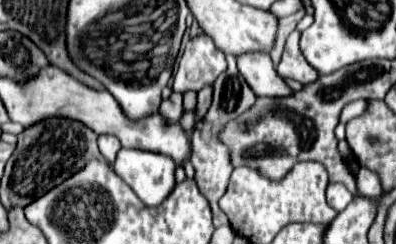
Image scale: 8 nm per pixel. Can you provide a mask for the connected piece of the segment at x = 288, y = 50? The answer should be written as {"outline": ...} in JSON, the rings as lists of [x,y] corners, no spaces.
{"outline":[[[293,31],[289,35],[283,57],[275,69],[283,79],[293,79],[303,85],[309,85],[317,79],[317,71],[313,71],[313,67],[309,67],[309,63],[305,61],[299,49],[299,39],[301,39],[301,31]]]}

